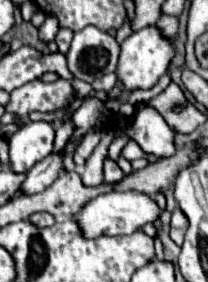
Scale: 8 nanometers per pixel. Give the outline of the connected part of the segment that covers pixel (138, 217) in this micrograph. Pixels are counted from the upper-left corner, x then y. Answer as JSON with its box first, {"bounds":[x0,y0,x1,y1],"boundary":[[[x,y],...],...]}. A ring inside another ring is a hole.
{"bounds":[73,192,161,238],"boundary":[[[105,192],[93,200],[89,200],[89,204],[85,204],[81,208],[81,212],[77,212],[73,216],[73,220],[77,220],[77,226],[81,228],[81,234],[85,238],[97,238],[97,236],[117,236],[117,234],[133,234],[135,230],[139,230],[143,224],[153,222],[155,218],[161,216],[161,208],[155,204],[153,198],[149,198],[147,194],[141,192]]]}

